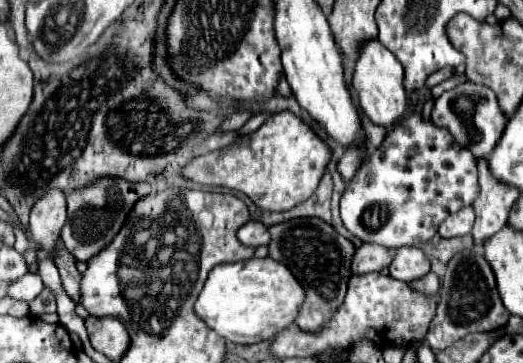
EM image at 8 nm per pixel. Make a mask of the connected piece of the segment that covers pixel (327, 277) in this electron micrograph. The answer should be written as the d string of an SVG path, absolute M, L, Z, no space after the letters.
M297 218L275 224L269 230L269 256L273 260L283 262L307 292L307 298L301 306L295 324L305 332L319 332L333 318L333 312L337 312L337 308L345 300L355 246L347 238L339 236L333 226L319 218Z

